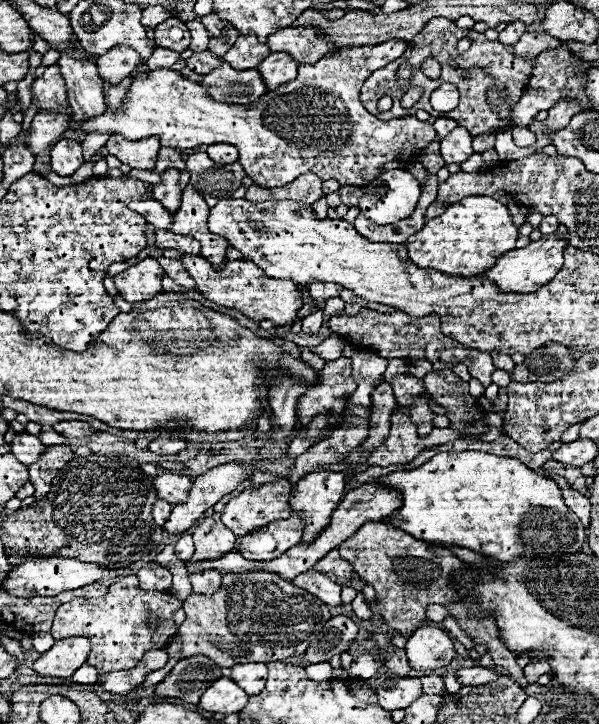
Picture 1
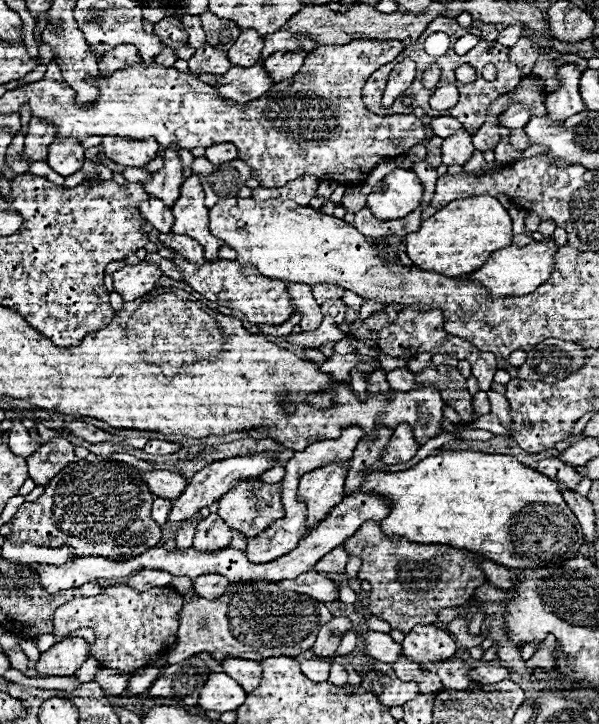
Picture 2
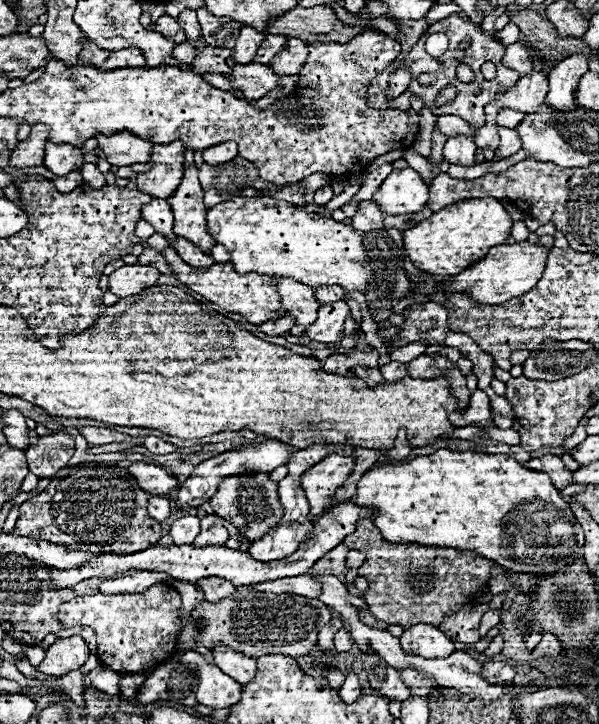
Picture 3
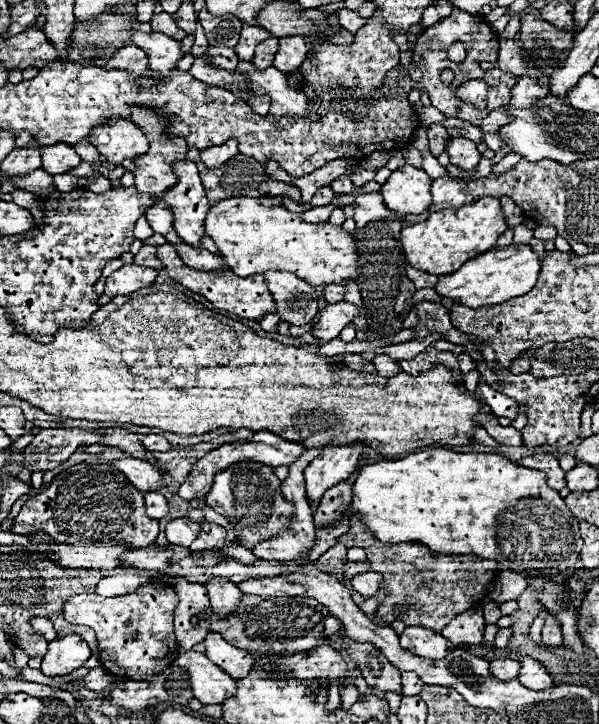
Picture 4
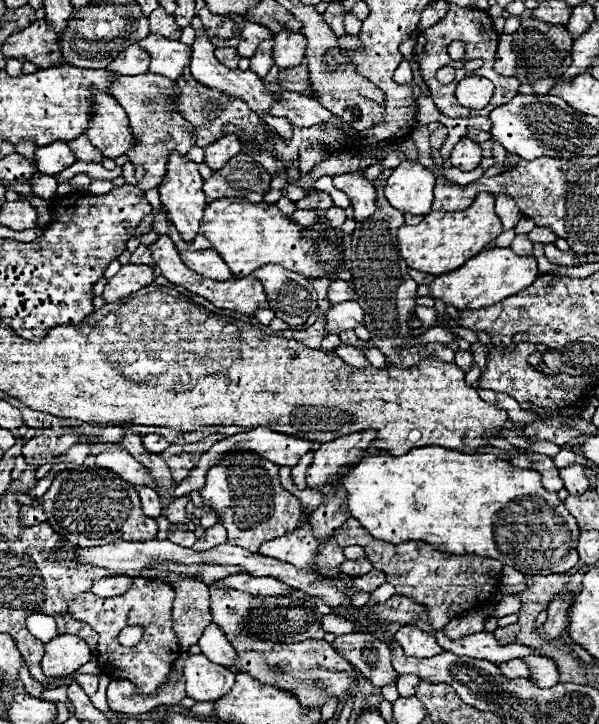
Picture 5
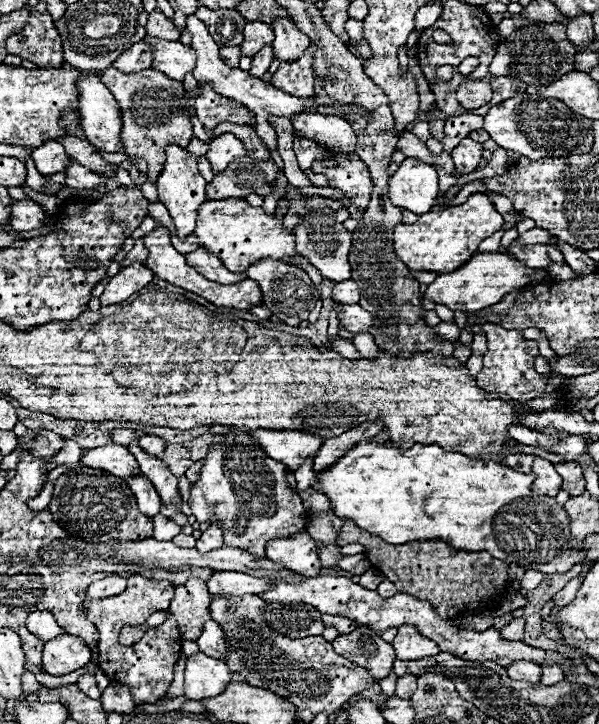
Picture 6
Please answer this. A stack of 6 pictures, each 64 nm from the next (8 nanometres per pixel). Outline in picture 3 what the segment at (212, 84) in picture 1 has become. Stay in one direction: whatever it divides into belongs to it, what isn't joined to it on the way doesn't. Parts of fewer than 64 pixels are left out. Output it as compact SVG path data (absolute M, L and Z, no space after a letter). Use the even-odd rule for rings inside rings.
M252 62L252 64L236 64L228 80L234 90L242 92L242 96L238 98L258 100L278 84L280 76L274 74L268 66Z

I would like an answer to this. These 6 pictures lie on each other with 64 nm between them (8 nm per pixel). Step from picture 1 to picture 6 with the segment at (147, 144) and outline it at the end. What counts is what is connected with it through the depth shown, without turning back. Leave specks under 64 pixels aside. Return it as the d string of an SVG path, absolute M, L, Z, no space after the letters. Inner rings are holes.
M92 72L78 80L80 114L86 140L102 152L118 152L122 148L122 110L110 90Z

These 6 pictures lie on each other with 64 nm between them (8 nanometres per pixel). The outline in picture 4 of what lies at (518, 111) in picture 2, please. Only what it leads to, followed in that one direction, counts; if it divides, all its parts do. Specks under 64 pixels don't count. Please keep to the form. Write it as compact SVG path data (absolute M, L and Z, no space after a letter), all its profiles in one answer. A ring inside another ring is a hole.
M500 106L500 108L492 110L492 112L482 120L482 130L484 130L484 132L494 132L494 130L506 126L508 122L512 122L512 114L510 114L508 110L502 110L502 106Z

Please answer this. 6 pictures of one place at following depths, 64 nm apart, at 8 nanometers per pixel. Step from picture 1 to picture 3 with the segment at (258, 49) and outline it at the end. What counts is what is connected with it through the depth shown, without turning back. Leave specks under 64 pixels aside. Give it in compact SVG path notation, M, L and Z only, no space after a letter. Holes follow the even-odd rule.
M244 26L240 30L240 36L236 40L236 46L232 48L232 58L236 64L252 64L254 58L256 58L256 48L262 44L264 40L264 34L250 28L250 26Z

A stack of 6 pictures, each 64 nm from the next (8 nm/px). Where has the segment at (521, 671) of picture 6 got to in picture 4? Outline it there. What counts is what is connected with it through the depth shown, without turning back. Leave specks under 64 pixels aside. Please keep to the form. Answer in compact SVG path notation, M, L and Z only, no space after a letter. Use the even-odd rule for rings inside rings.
M510 658L494 660L494 662L490 662L490 672L492 672L494 678L500 678L500 680L512 680L512 678L518 678L520 662L510 660Z

